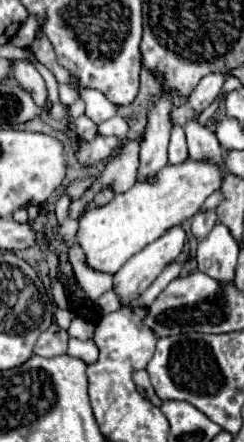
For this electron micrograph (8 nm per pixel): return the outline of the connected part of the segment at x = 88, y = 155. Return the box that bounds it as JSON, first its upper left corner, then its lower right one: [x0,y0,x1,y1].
[75,133,119,167]

